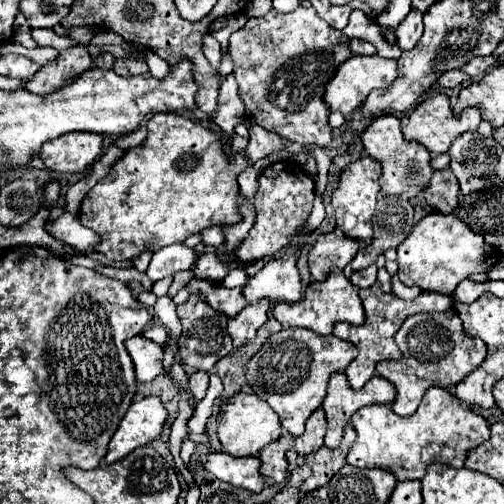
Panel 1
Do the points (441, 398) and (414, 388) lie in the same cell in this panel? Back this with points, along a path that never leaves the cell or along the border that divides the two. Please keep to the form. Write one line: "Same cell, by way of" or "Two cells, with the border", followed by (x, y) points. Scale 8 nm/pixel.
Two cells, with the border (390, 405), (397, 415), (409, 417), (419, 408), (421, 399), (427, 389), (438, 387), (453, 390)

